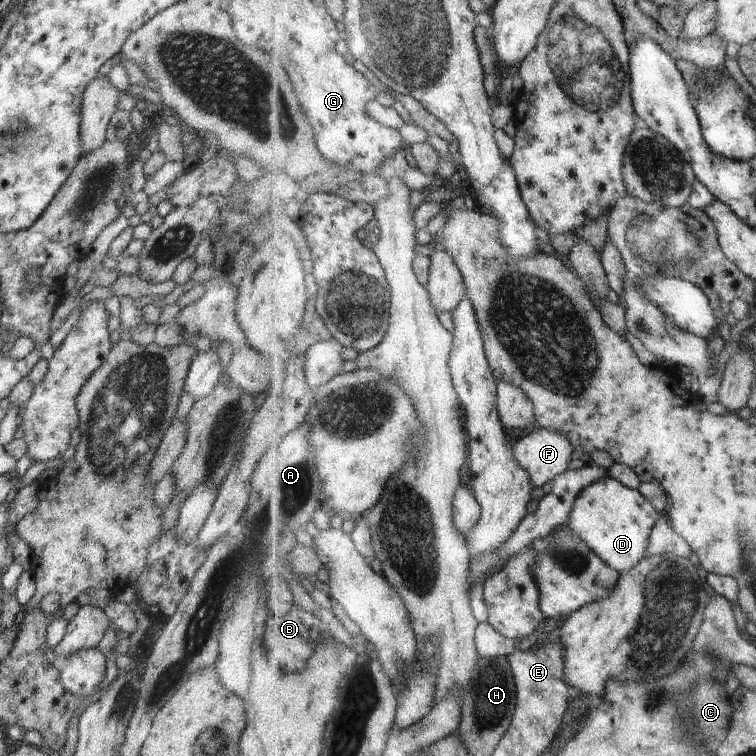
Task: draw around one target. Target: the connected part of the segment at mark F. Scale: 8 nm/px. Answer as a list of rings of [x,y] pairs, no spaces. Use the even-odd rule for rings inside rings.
[[[541,428],[515,443],[516,458],[532,474],[536,488],[566,474],[577,463],[572,459],[575,445],[556,430]]]

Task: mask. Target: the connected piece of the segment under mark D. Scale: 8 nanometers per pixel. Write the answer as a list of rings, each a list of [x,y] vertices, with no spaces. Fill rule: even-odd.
[[[612,476],[606,477],[592,486],[588,486],[576,500],[570,522],[565,524],[563,528],[572,530],[574,536],[580,536],[602,560],[606,560],[612,568],[616,568],[620,574],[631,571],[632,568],[639,566],[642,559],[649,555],[649,548],[651,547],[651,536],[658,524],[662,520],[662,512],[658,512],[652,502],[640,492],[636,487],[629,487],[620,480]]]

